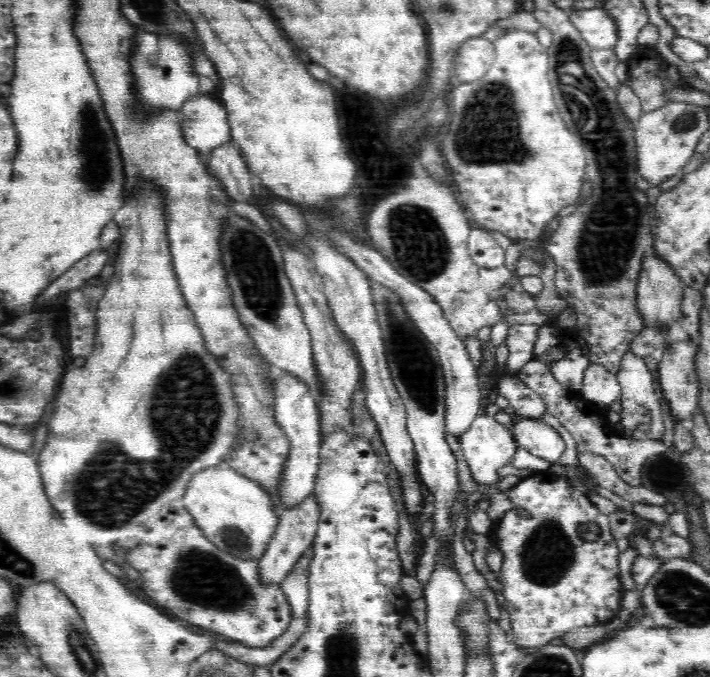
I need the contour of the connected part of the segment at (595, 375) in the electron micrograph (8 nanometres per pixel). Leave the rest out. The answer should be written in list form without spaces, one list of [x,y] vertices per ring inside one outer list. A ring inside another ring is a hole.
[[[590,363],[586,367],[580,391],[583,398],[592,403],[595,409],[608,406],[621,397],[621,386],[617,375],[596,363]]]

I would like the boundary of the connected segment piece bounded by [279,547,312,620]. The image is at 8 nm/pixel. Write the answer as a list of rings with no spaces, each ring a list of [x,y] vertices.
[[[312,547],[304,552],[299,559],[298,564],[290,570],[286,579],[279,585],[289,605],[292,607],[293,618],[304,618],[307,616],[309,604],[309,581],[308,571],[310,570],[310,562],[312,561]]]

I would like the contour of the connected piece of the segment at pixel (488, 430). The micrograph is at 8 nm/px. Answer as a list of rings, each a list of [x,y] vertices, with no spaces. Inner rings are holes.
[[[488,413],[476,416],[470,428],[459,436],[459,443],[474,480],[479,484],[493,486],[500,481],[499,471],[512,464],[517,450],[511,429],[498,423]]]

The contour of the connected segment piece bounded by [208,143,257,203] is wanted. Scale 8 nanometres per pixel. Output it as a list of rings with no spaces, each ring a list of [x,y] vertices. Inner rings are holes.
[[[220,144],[209,154],[209,170],[224,182],[225,190],[236,202],[252,203],[256,195],[255,178],[248,170],[246,162],[236,148],[229,144]]]

